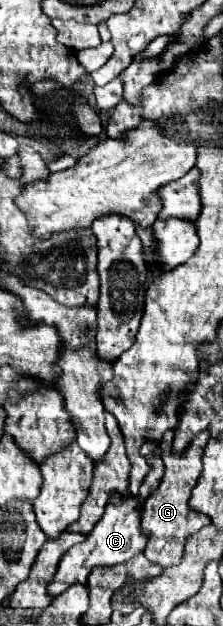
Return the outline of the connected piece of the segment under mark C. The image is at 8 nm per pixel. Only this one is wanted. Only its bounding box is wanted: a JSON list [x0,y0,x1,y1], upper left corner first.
[47,492,147,596]

